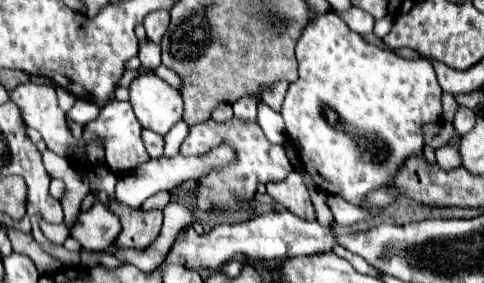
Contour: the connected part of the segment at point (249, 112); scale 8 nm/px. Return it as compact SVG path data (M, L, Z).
M245 96L233 104L233 112L235 112L235 118L243 122L253 122L257 118L257 100L251 96Z

